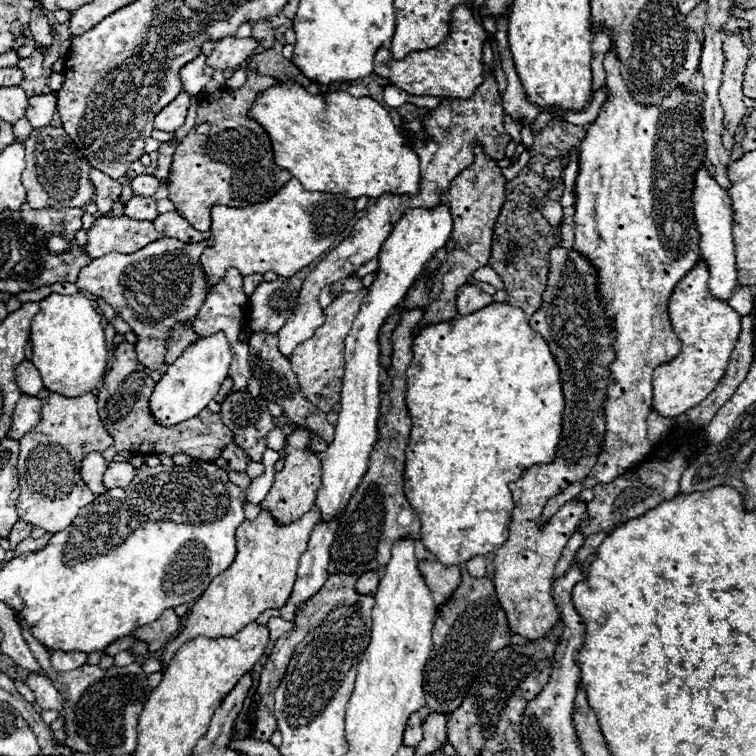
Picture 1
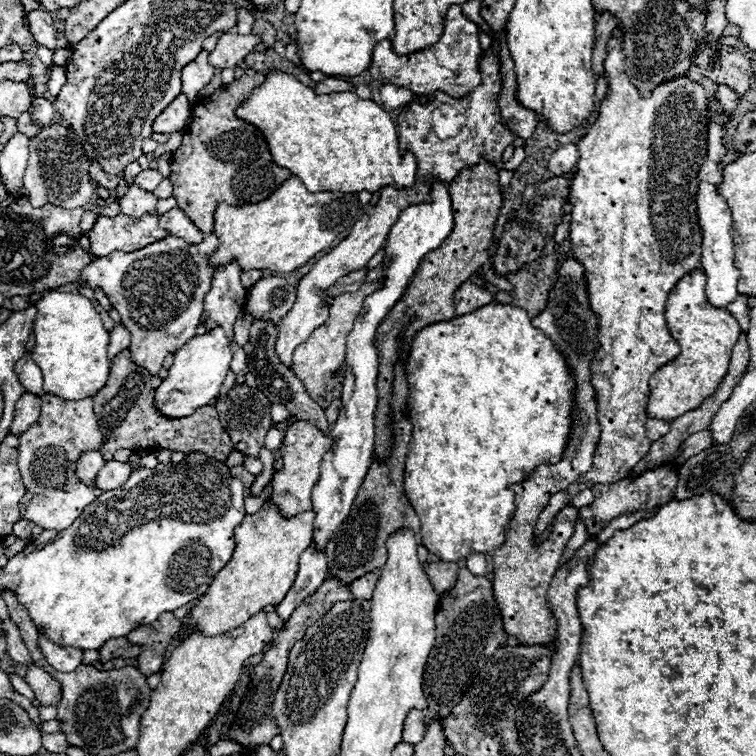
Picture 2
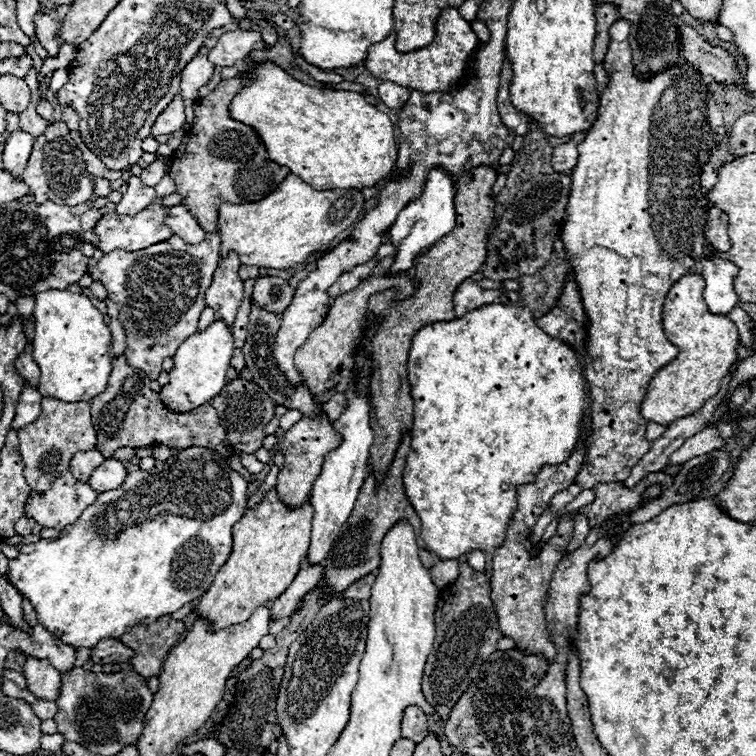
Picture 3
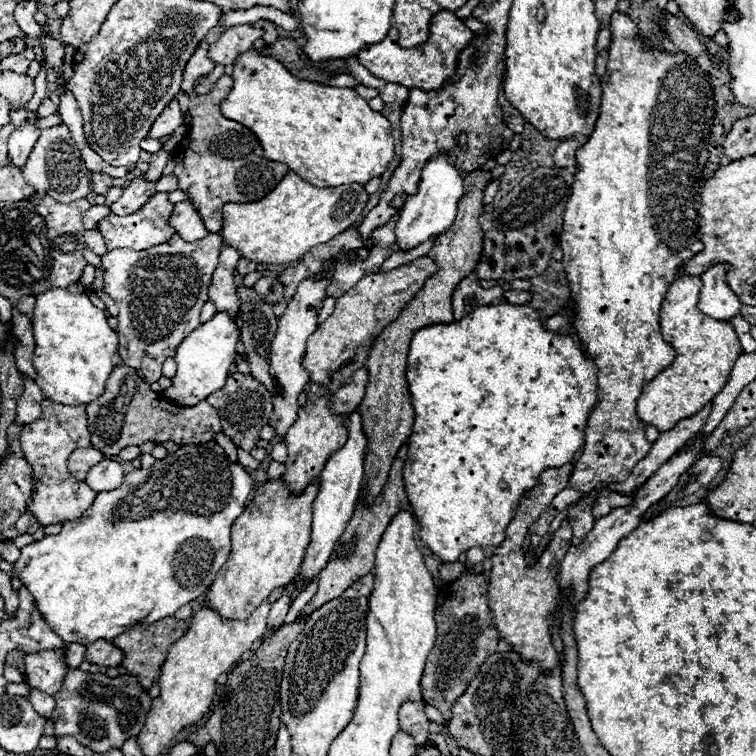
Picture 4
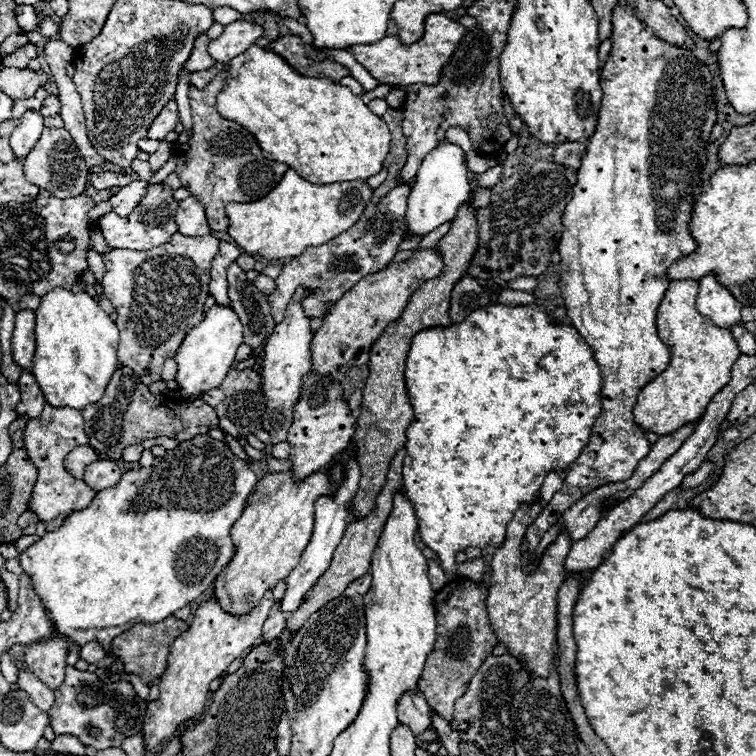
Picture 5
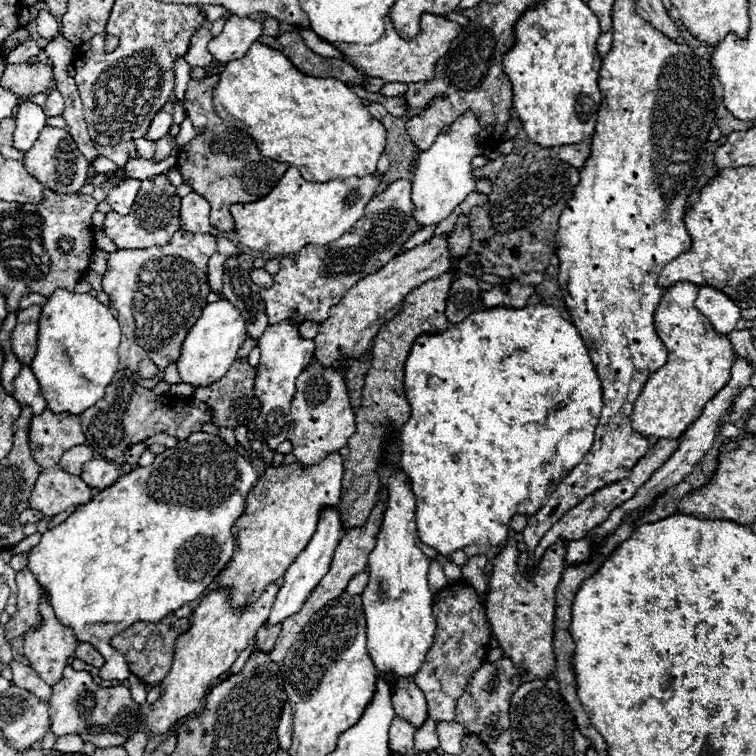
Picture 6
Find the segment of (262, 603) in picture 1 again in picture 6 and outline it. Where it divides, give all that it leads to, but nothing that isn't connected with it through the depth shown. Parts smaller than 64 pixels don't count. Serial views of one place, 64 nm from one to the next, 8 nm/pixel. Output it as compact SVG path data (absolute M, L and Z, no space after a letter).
M330 452L320 464L302 466L300 462L268 468L252 492L248 492L246 510L236 520L232 532L236 538L236 552L228 562L228 568L220 572L220 586L232 588L232 606L240 608L248 602L256 602L268 582L276 582L292 560L306 548L316 532L320 512L326 506L336 508L340 504L344 464L338 452Z

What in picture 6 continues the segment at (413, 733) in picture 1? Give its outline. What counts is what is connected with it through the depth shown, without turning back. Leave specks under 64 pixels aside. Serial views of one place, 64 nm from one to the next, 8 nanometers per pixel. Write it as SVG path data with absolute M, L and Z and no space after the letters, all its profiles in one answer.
M388 676L392 684L392 708L398 716L404 716L404 720L412 722L414 728L420 728L428 716L426 698L418 690L418 686L412 680L404 680L398 676Z

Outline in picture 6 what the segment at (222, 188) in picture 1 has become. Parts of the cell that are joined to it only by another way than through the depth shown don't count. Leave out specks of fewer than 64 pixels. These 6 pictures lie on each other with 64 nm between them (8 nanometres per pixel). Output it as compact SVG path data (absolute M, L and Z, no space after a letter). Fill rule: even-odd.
M212 76L204 80L190 80L186 86L184 108L198 134L178 150L176 168L184 176L184 182L210 202L210 224L224 232L232 232L234 218L230 214L230 206L236 202L262 200L280 182L280 178L288 170L288 164L262 156L256 142L242 128L216 116L212 104L216 82L218 76ZM202 128L206 128L206 134L200 134Z

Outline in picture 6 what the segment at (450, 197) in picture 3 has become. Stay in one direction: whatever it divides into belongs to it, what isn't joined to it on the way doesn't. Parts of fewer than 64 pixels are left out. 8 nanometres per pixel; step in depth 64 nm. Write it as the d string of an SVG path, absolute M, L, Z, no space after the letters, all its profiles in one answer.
M464 112L464 116L456 118L446 132L438 134L436 142L418 156L418 164L412 178L412 202L416 206L414 220L418 224L430 226L442 222L452 214L452 210L466 200L470 192L476 188L476 180L472 176L472 158L482 154L482 146L476 136L480 132L480 122L474 112Z

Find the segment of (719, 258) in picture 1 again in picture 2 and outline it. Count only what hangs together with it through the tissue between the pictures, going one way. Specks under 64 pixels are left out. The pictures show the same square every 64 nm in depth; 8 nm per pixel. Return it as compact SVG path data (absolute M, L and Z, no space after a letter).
M700 182L700 192L696 194L696 204L700 212L700 228L704 228L704 256L700 266L706 274L706 298L716 308L726 308L730 302L736 300L738 292L738 270L734 268L734 242L730 234L732 216L724 202L724 198L716 192L714 184Z

